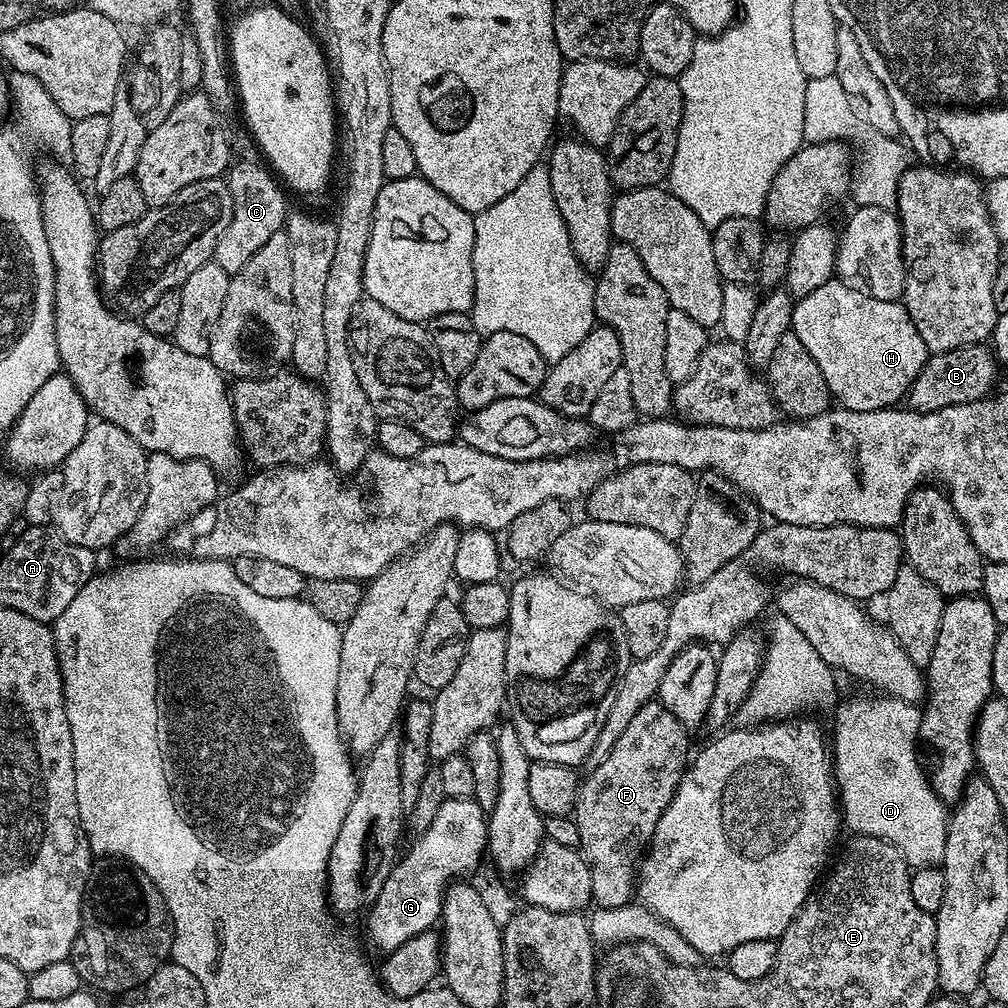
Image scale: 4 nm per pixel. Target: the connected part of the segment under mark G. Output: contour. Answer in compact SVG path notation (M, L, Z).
M475 798L446 799L434 822L414 840L412 849L397 859L390 870L390 878L386 878L382 890L378 890L378 898L366 912L368 940L380 954L398 950L398 946L402 946L402 942L410 942L414 934L437 927L449 884L467 877L464 875L474 871L480 859L485 859L488 846L486 809Z

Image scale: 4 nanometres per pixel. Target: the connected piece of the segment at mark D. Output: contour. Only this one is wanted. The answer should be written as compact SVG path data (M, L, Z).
M876 696L841 699L834 709L836 717L832 720L832 732L836 737L831 737L830 752L834 757L834 784L838 789L843 823L852 834L888 841L902 854L909 869L943 865L950 812L945 801L934 794L920 766L918 730L921 709L916 704L907 704L905 700Z

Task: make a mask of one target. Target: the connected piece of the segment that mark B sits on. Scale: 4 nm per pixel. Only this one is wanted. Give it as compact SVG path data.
M971 344L929 355L926 366L922 366L918 378L914 378L908 387L907 407L913 412L933 412L946 406L962 406L966 402L985 399L997 387L996 367L995 351L984 344Z

